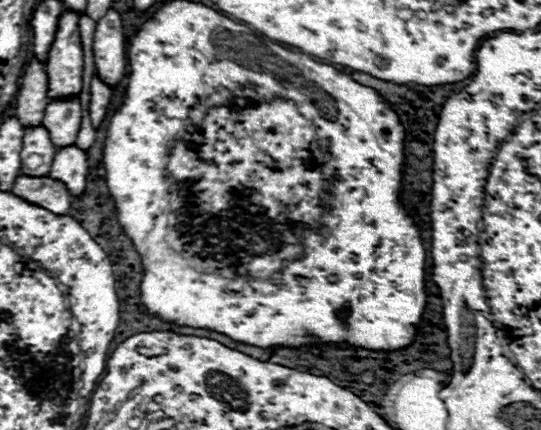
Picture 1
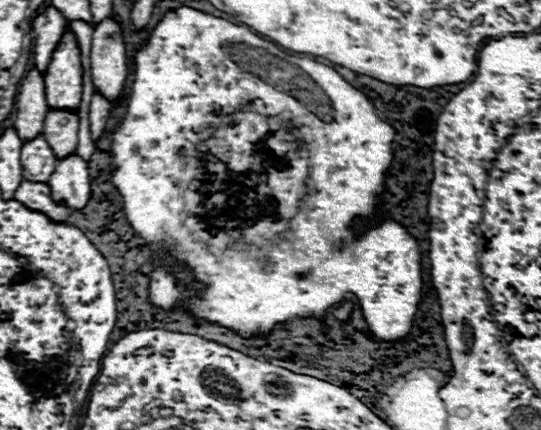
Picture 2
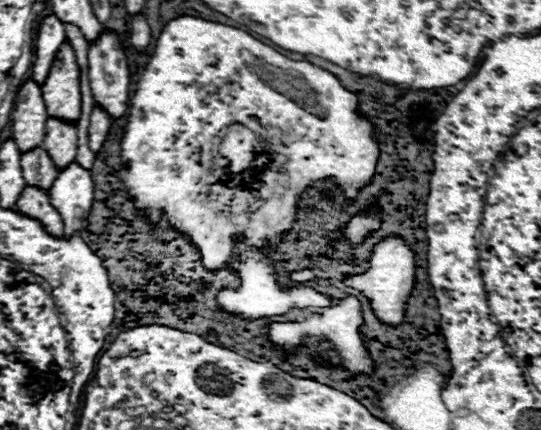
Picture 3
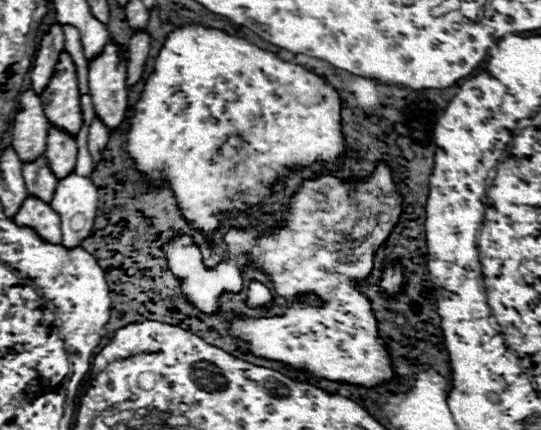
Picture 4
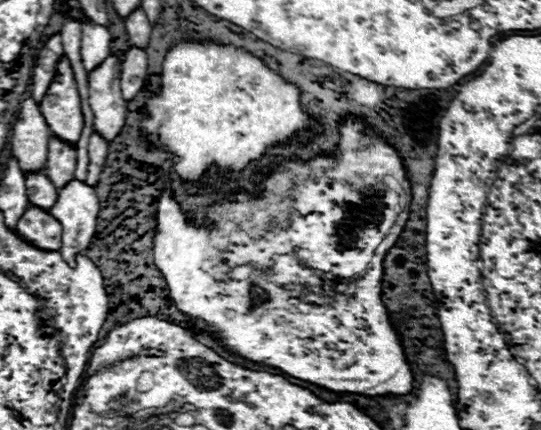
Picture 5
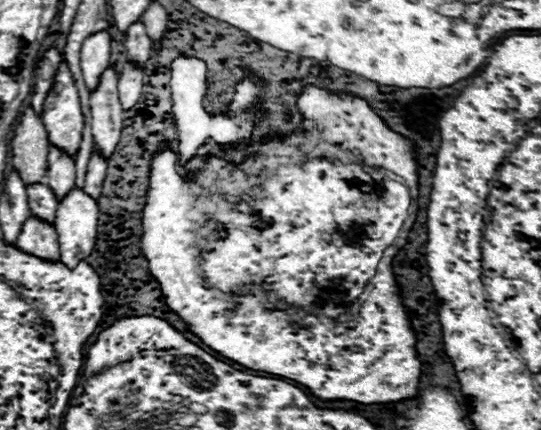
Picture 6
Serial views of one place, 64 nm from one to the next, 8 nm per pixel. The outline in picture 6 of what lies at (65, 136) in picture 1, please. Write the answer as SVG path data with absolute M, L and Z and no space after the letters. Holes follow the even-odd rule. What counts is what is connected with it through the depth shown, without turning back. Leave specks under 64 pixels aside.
M50 146L46 176L48 176L48 186L52 186L52 190L56 190L56 198L60 200L74 186L74 178L76 178L74 156L70 156L68 152L64 152L56 146Z

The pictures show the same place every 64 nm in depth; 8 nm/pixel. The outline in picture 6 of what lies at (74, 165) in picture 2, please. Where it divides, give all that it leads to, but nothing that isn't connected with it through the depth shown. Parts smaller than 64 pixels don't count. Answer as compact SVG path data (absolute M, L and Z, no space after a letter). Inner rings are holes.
M74 186L64 200L58 202L56 210L56 230L60 242L60 260L68 268L76 268L80 260L86 260L96 244L96 228L98 228L98 202L88 196L82 188Z

